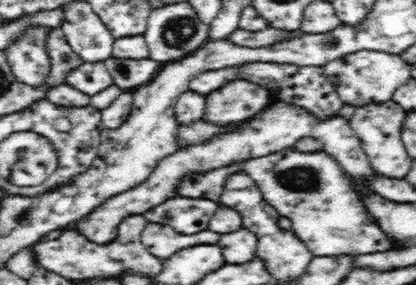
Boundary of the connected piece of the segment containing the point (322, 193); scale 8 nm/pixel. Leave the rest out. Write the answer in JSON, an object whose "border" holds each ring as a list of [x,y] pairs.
{"border":[[[295,148],[247,160],[241,164],[217,168],[205,174],[187,176],[181,180],[179,196],[187,198],[209,198],[219,202],[223,186],[231,174],[249,174],[263,198],[279,212],[281,217],[291,220],[291,231],[303,240],[317,257],[331,257],[331,254],[371,254],[379,250],[391,250],[391,242],[383,238],[383,230],[375,217],[367,210],[359,193],[353,189],[353,181],[341,165],[327,152],[299,152]]]}

